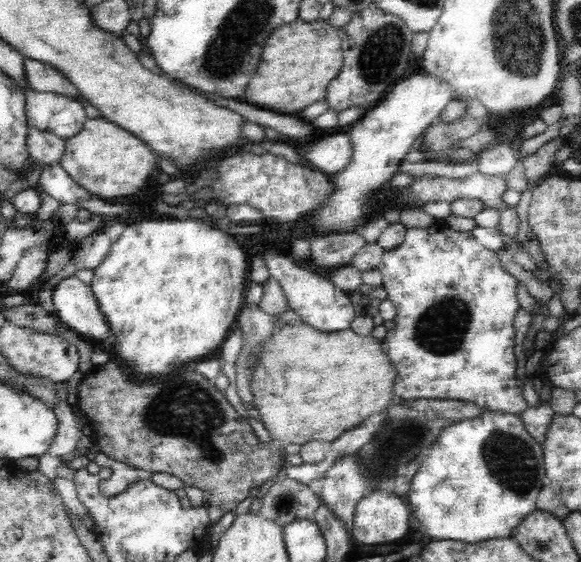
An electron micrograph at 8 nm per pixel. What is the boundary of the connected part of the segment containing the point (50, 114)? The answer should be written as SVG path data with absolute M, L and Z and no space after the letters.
M26 90L25 108L28 126L48 130L67 139L76 136L86 122L86 111L77 99L54 94Z

